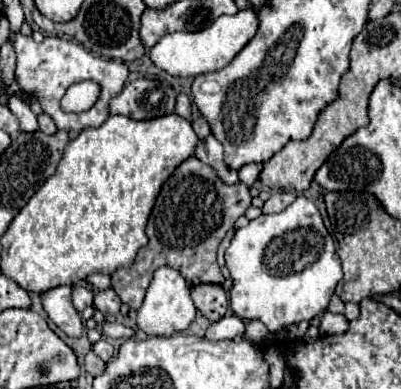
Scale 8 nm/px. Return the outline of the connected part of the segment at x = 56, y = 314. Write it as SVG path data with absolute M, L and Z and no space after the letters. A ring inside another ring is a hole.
M85 280L71 283L71 285L59 285L59 287L53 287L45 293L41 293L41 303L43 303L43 309L45 313L49 315L49 319L59 327L63 329L67 335L71 337L79 337L81 331L83 331L83 321L81 321L81 315L75 311L73 303L71 303L71 291L73 287L83 286L94 292L94 289Z

